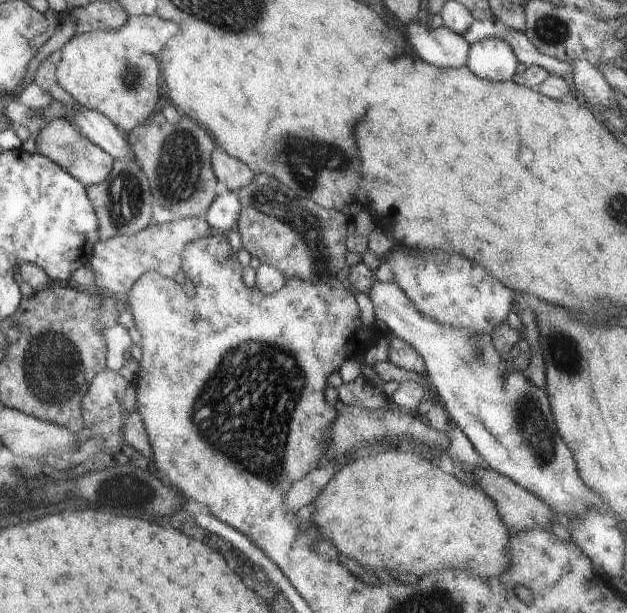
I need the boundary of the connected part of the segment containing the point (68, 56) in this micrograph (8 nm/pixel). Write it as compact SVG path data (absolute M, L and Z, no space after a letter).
M90 30L76 34L59 49L59 54L54 75L57 86L75 103L106 116L115 128L127 133L154 112L162 93L157 57L123 46L117 31Z

